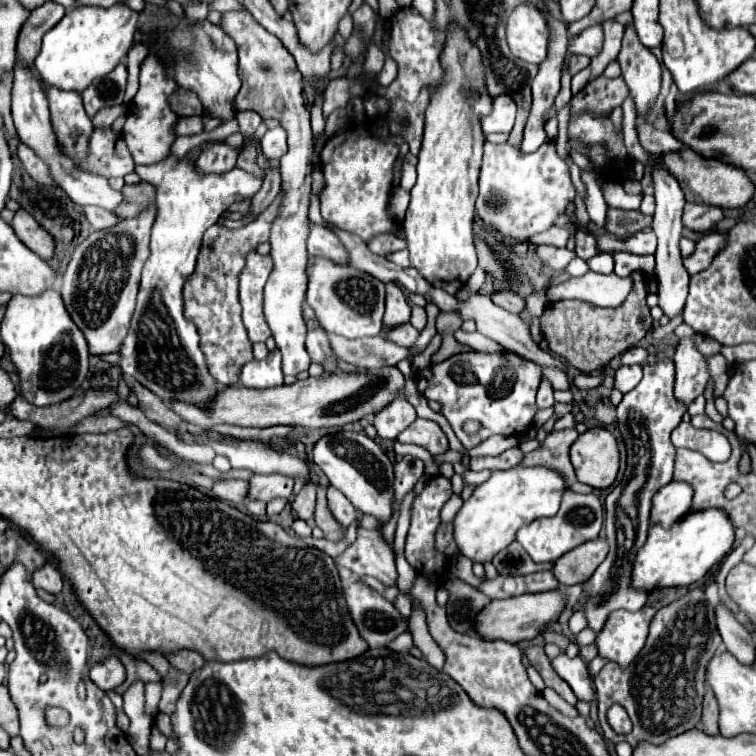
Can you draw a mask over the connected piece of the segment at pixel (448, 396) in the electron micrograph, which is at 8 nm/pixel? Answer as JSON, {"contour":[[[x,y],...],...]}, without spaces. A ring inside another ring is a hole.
{"contour":[[[474,351],[454,355],[442,363],[422,369],[416,381],[426,399],[440,403],[440,413],[448,419],[464,449],[472,449],[492,435],[524,435],[532,427],[536,413],[536,389],[542,381],[542,369],[514,353],[488,355]],[[468,419],[480,423],[480,429],[472,435],[464,431],[464,423]]]}

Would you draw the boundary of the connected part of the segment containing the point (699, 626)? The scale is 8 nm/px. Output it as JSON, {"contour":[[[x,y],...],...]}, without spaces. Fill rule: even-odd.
{"contour":[[[692,589],[684,597],[660,607],[650,623],[648,641],[634,663],[624,671],[616,663],[606,663],[594,677],[602,735],[612,743],[626,741],[636,747],[640,741],[662,745],[666,739],[694,729],[700,721],[706,693],[706,665],[720,649],[720,643],[722,637],[714,623],[714,607],[704,599],[704,589]],[[612,703],[620,703],[628,711],[634,725],[630,735],[616,735],[610,729],[606,709]]]}

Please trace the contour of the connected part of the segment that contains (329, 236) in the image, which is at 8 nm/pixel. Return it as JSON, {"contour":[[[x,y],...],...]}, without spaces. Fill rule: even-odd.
{"contour":[[[314,221],[308,223],[310,227],[310,235],[308,235],[308,255],[320,255],[320,257],[328,257],[334,263],[346,265],[346,251],[342,247],[342,243],[336,239],[336,235],[326,229],[324,225],[318,225]]]}

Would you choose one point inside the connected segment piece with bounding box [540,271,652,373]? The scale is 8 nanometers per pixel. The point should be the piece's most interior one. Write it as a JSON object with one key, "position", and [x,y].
{"position":[587,337]}

